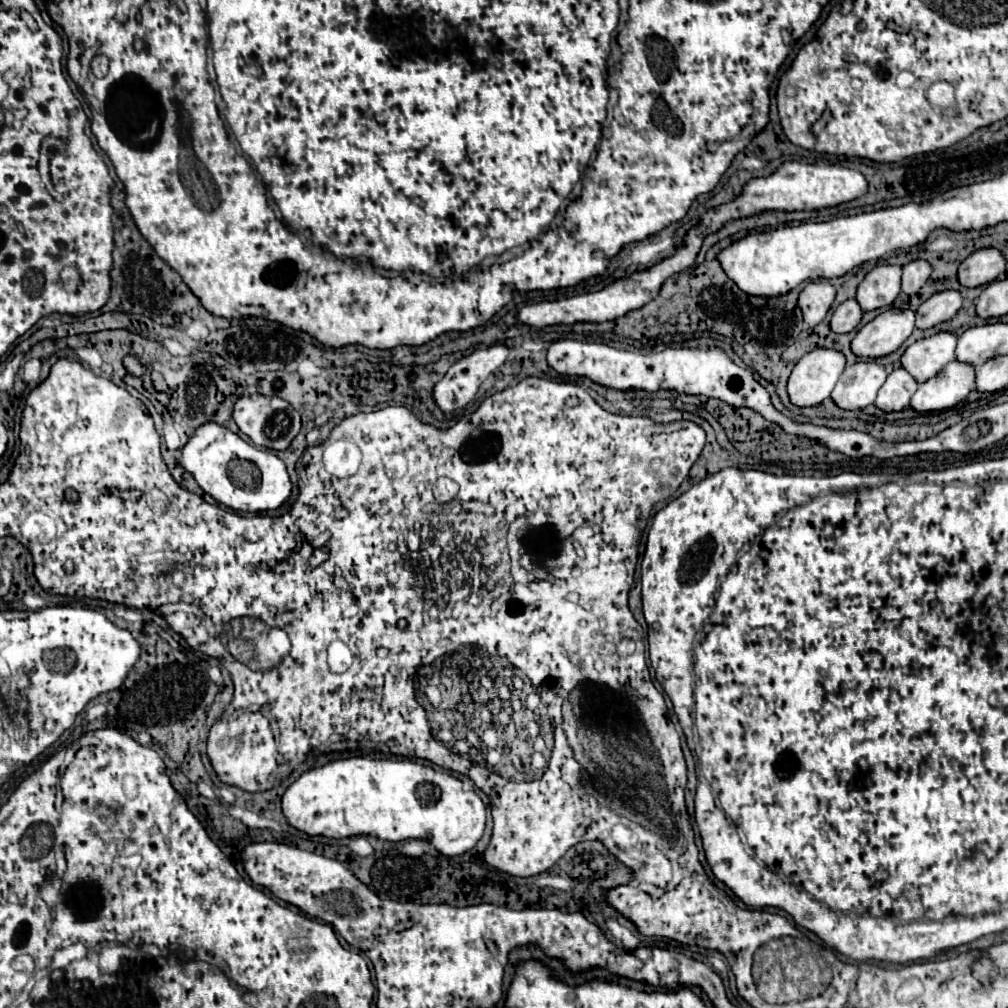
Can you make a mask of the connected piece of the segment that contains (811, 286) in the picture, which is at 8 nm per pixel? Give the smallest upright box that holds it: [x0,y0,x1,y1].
[798,281,836,325]

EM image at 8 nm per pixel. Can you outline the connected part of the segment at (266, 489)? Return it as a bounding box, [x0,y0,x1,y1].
[178,421,290,511]

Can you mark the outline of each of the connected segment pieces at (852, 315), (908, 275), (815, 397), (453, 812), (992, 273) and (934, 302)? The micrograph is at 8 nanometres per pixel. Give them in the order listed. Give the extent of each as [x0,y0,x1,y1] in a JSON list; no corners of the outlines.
[[830,299,862,333],[902,259,932,293],[788,347,846,407],[282,757,486,857],[958,247,1006,287],[916,289,962,329]]

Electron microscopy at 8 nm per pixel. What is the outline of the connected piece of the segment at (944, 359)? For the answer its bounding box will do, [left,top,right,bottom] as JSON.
[902,331,958,383]

